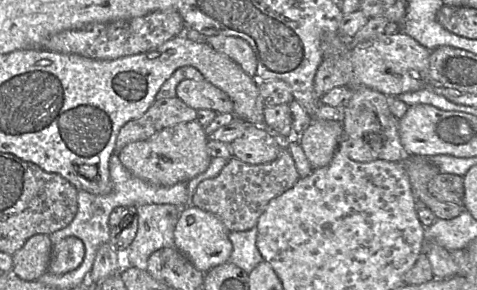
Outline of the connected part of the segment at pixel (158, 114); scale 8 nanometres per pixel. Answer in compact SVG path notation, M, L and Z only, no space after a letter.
M178 97L155 100L139 118L125 123L116 138L115 154L125 145L145 140L154 133L179 123L196 121L197 110Z

